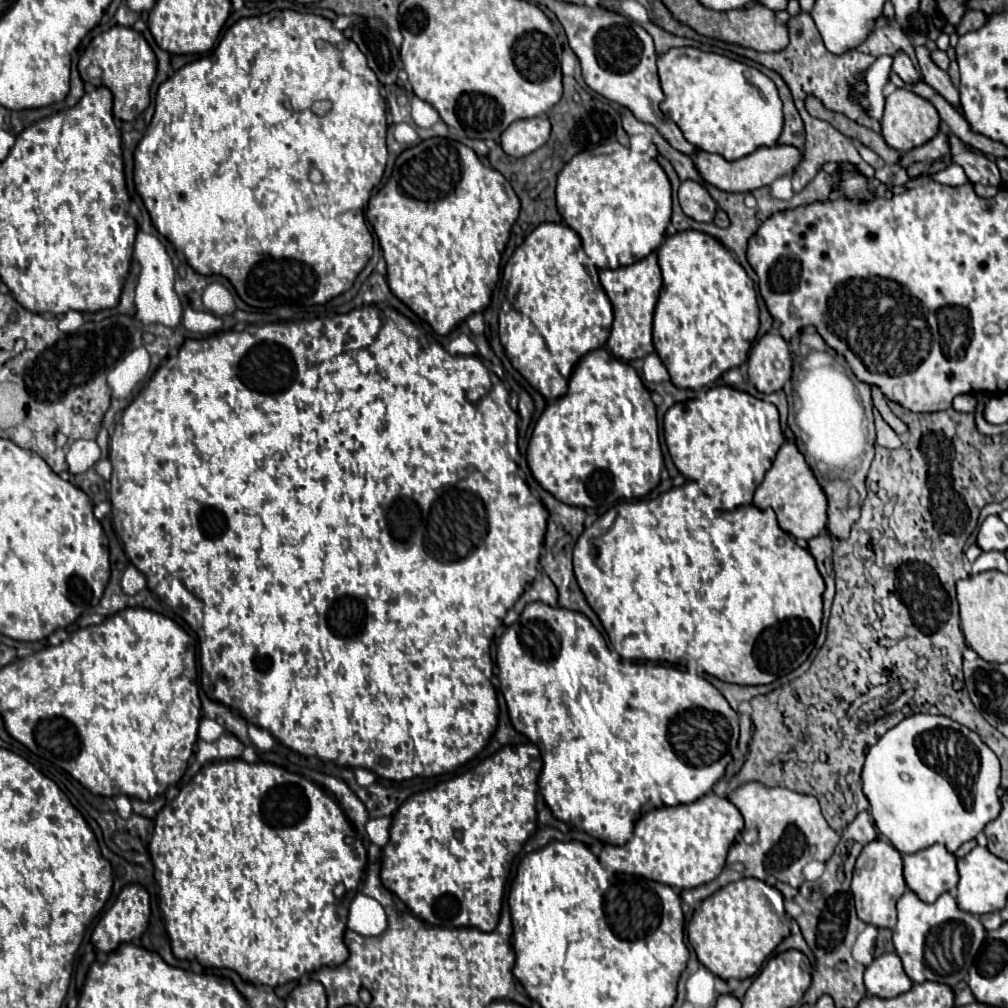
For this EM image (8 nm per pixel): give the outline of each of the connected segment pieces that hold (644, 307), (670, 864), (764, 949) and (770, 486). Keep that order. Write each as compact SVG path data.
M649 253L641 261L619 267L619 269L601 269L599 271L601 285L607 293L607 297L613 303L615 321L611 327L611 335L607 345L611 347L613 355L623 361L643 359L645 355L653 353L653 341L651 341L651 329L653 329L653 311L657 305L659 289L661 289L661 269L657 265L657 253Z
M707 793L689 805L663 807L647 813L635 825L633 839L625 847L605 845L599 861L609 873L629 873L659 881L673 889L693 889L713 881L727 859L735 835L743 831L739 809L715 793Z
M739 879L701 901L691 917L689 943L699 961L727 981L757 975L765 959L789 934L790 920L780 891L759 879Z
M785 443L777 451L773 467L767 471L763 483L755 491L753 505L757 509L773 509L779 527L793 537L811 539L819 535L827 525L827 497L823 495L823 489L819 487L813 471L807 467L795 443Z

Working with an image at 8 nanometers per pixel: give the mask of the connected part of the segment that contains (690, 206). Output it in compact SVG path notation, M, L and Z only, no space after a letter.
M683 181L679 187L679 205L685 215L695 221L711 223L717 203L711 199L707 189L695 181Z

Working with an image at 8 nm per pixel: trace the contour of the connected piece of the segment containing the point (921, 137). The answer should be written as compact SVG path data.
M897 89L895 93L891 93L887 97L885 115L881 119L881 133L883 133L889 147L893 147L901 153L907 153L909 149L919 147L919 145L927 143L929 139L933 139L939 131L939 123L941 123L939 113L927 99L915 95L909 89Z

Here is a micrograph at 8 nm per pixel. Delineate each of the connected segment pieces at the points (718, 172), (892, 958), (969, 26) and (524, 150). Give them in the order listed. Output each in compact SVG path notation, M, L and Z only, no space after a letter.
M775 145L775 147L761 147L761 149L753 151L751 155L741 157L737 161L725 161L721 155L699 149L691 155L691 159L705 183L709 183L721 191L727 191L727 193L743 193L743 191L759 189L763 185L771 185L777 177L791 173L801 159L801 151L795 147L787 147L787 145Z
M887 953L877 957L865 969L865 987L867 993L881 999L889 999L909 991L911 979L907 979L903 965L899 963L899 957L895 953Z
M965 11L961 23L955 27L955 31L957 31L957 35L965 35L967 31L979 29L985 23L985 19L987 19L987 15L983 11Z
M547 115L515 121L501 135L501 147L511 157L525 157L547 143L551 135L551 123Z

